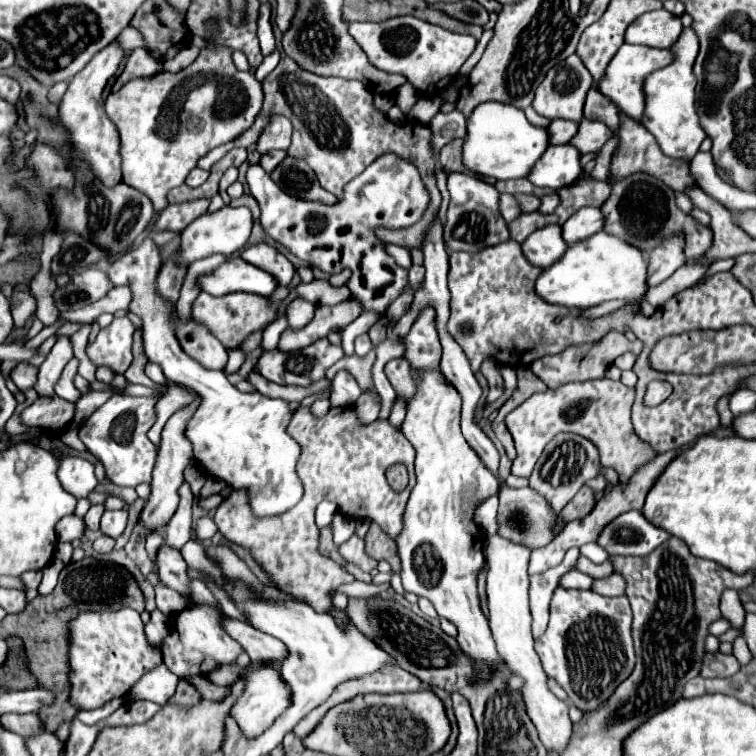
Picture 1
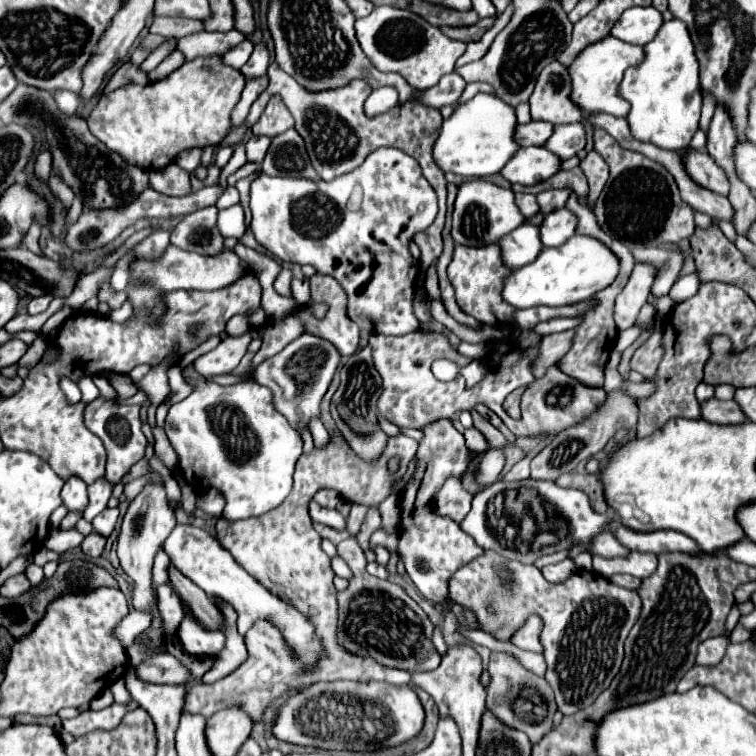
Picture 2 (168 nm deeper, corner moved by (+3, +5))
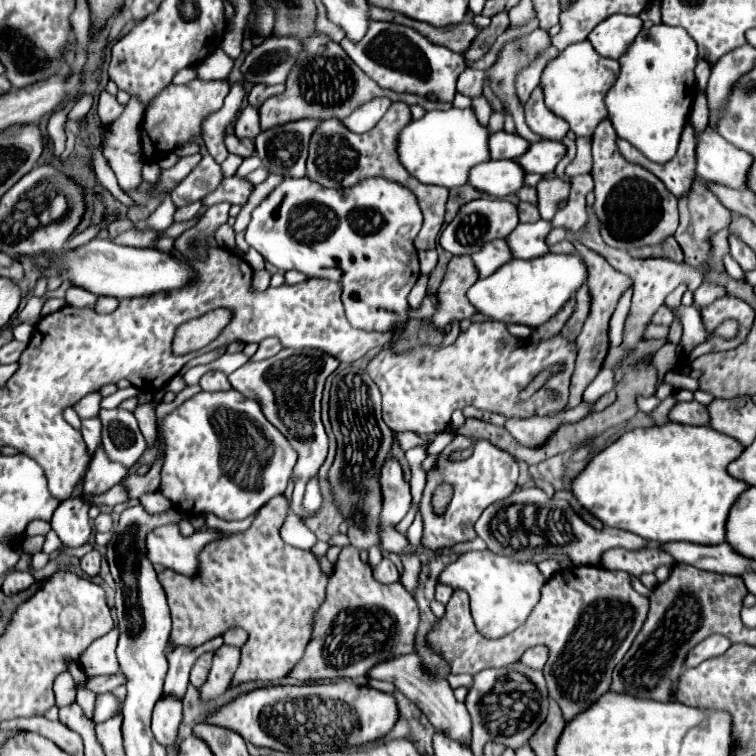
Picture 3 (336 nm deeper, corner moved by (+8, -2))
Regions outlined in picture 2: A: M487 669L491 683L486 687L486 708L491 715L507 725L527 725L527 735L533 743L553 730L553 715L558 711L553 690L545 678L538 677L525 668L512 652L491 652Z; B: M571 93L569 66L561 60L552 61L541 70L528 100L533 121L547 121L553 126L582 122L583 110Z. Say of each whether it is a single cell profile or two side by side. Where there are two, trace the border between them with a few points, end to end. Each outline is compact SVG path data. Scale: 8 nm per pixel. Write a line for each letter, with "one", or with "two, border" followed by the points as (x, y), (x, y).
A: one
B: one

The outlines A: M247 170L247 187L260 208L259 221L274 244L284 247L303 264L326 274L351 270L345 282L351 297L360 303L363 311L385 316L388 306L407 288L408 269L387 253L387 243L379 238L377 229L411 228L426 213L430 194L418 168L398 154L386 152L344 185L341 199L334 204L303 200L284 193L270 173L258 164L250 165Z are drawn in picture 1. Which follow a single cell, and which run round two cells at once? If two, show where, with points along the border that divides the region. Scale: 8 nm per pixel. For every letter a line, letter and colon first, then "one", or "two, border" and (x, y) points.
A: one

